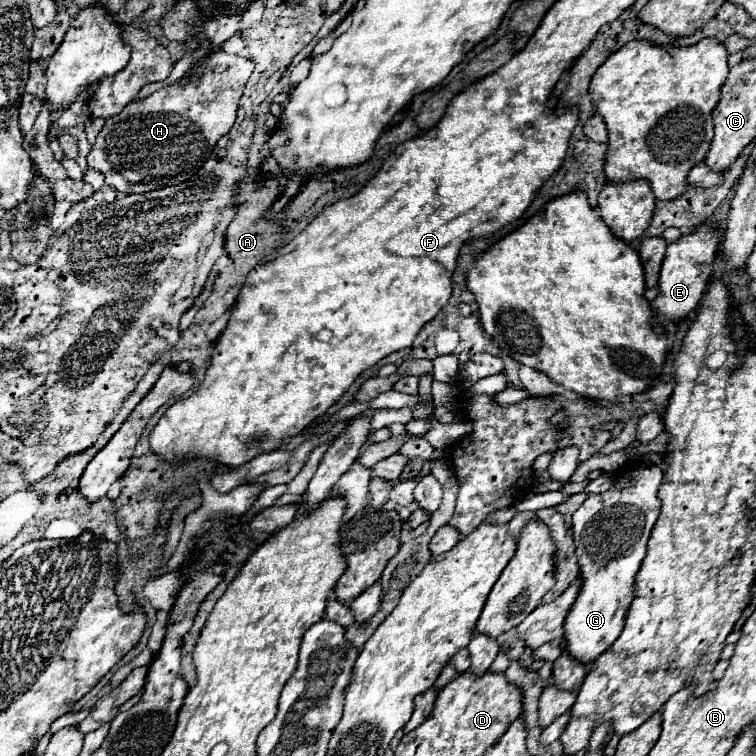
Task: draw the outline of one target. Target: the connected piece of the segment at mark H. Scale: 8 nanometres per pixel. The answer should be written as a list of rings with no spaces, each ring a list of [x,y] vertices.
[[[222,50],[208,56],[206,64],[208,66],[202,68],[202,74],[198,74],[186,86],[164,86],[144,100],[130,102],[120,114],[106,120],[96,138],[96,144],[88,154],[88,166],[100,170],[106,176],[108,186],[126,194],[146,194],[164,186],[180,184],[202,168],[202,164],[210,158],[216,142],[234,126],[238,100],[254,70],[254,62],[240,56],[230,56]]]

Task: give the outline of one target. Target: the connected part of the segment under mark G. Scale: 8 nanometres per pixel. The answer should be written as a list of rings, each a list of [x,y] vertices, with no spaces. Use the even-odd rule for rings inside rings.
[[[626,464],[614,472],[616,482],[608,492],[592,494],[574,512],[572,538],[582,566],[582,590],[566,616],[564,638],[570,656],[584,664],[606,652],[622,632],[624,614],[632,602],[634,576],[646,556],[646,542],[660,514],[658,486],[662,476],[656,464]]]

